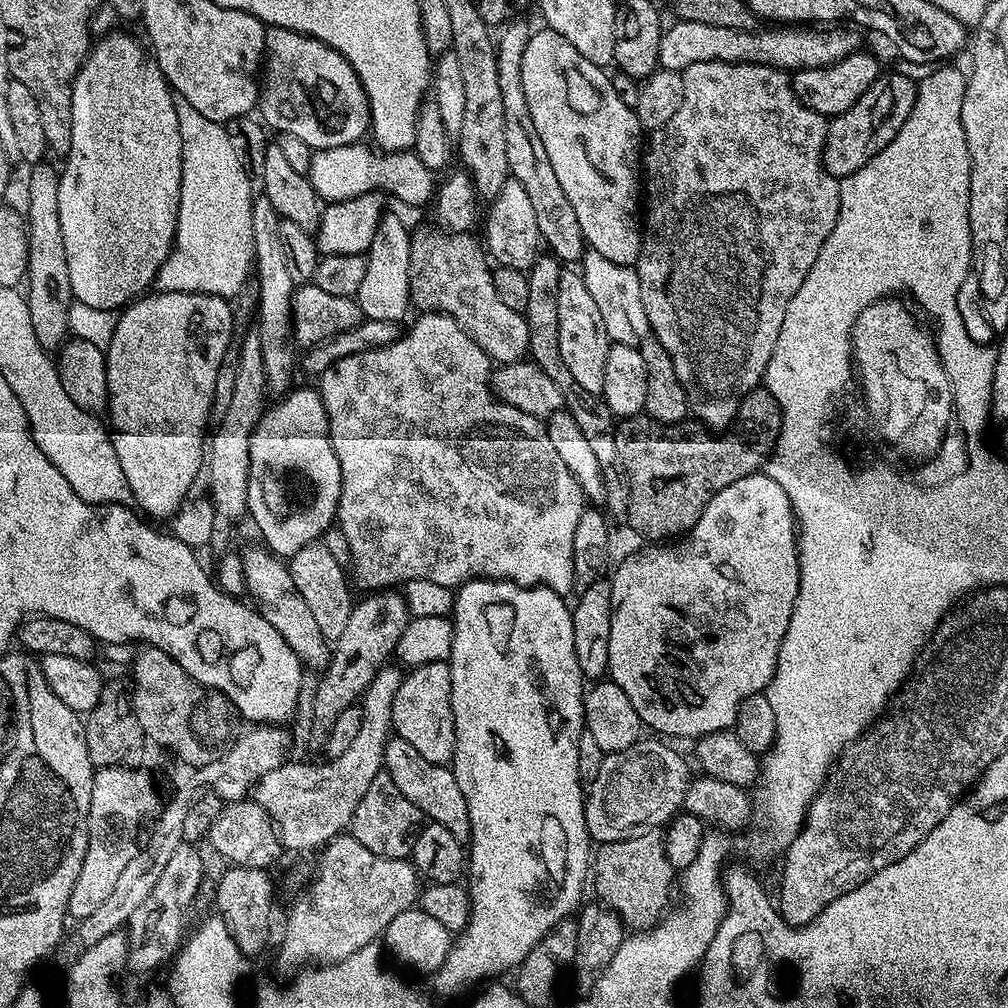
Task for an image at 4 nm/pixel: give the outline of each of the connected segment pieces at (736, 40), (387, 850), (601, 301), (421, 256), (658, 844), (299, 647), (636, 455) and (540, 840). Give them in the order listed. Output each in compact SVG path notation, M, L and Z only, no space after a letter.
M689 20L675 21L661 33L659 42L659 67L683 72L690 65L704 61L726 61L735 64L762 64L793 72L804 69L818 69L836 64L852 52L861 49L861 33L850 30L806 30L788 26L772 26L770 30L736 31L732 27L711 26L704 22Z
M382 770L374 778L374 782L370 782L362 802L358 802L352 816L350 834L358 842L362 842L362 846L366 846L370 854L378 854L382 858L406 860L411 857L414 842L425 823L424 812L418 810L418 806L414 806L414 802L410 802L410 798L406 798L406 794L398 790L394 778L390 778L390 774Z
M588 250L582 261L582 275L586 290L590 290L594 303L598 306L598 314L602 314L602 326L606 326L609 341L639 348L650 334L650 329L646 306L642 306L642 286L638 282L635 267L615 264L610 262L610 258L602 258L602 254Z
M471 231L466 232L420 232L411 237L412 249L410 250L410 270L408 281L410 290L408 295L411 303L416 304L425 313L440 312L444 316L454 318L458 326L462 326L464 333L472 339L473 345L480 348L496 360L497 365L518 362L528 356L528 323L524 320L524 313L510 310L505 306L502 298L498 298L498 290L494 290L492 281L492 268L489 257L486 255L486 248L479 239L476 240Z
M658 828L641 830L625 840L599 845L594 852L594 880L595 876L600 883L599 899L612 911L617 912L620 919L632 930L647 930L655 928L660 923L662 917L669 911L668 899L671 898L672 892L674 896L674 885L678 880L677 869L672 868L670 858L666 858L663 831Z
M256 544L240 552L242 566L246 570L248 596L256 599L254 601L256 611L262 614L262 618L266 618L266 622L270 622L270 626L274 626L274 630L278 630L278 634L282 634L282 638L286 638L286 646L290 646L290 650L298 654L301 664L309 669L327 668L328 661L332 658L330 641L324 637L322 630L318 630L318 621L314 619L314 613L310 610L310 606L306 606L302 594L298 594L298 586L294 586L294 578L287 563L268 551L267 547Z
M761 386L746 394L740 403L740 413L736 415L735 423L723 434L713 435L692 418L685 418L679 424L663 424L647 414L623 417L615 429L618 458L622 458L622 466L630 482L630 506L626 523L638 535L645 536L648 539L645 541L668 542L683 537L696 525L698 518L702 518L702 510L706 510L710 498L714 498L718 490L726 490L730 482L738 482L738 478L746 478L767 465L768 457L780 437L780 407L774 394Z
M468 580L465 584L460 585L455 589L454 599L452 602L452 610L450 619L452 622L452 630L454 640L452 642L452 649L447 658L448 669L450 670L450 686L452 687L452 709L454 710L454 730L456 731L456 749L452 755L451 770L454 778L458 782L459 788L462 789L462 798L466 798L466 810L470 814L470 847L466 852L466 887L468 889L468 901L472 903L470 906L470 914L468 915L468 925L465 926L464 931L459 933L451 941L451 948L449 953L446 954L445 961L434 973L436 979L436 988L444 996L456 996L459 992L467 990L471 984L476 984L479 980L483 982L491 981L499 972L504 972L507 968L515 969L526 958L526 954L530 954L530 950L534 950L534 946L538 946L540 939L545 936L555 924L560 921L569 919L581 907L584 896L584 879L589 879L590 876L590 848L588 852L588 844L590 845L590 837L586 830L586 818L584 817L584 797L586 795L585 785L579 778L578 770L578 740L586 729L584 722L584 698L586 695L586 678L582 674L582 670L578 666L578 658L574 654L574 626L572 625L572 608L569 605L564 605L565 597L561 593L550 590L543 586L534 588L525 588L522 584L514 584L511 580Z

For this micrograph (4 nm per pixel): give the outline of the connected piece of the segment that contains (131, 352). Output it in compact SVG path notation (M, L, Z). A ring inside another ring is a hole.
M157 292L141 295L133 299L117 315L114 326L114 338L110 338L110 346L106 349L106 382L108 383L108 406L106 416L112 419L110 435L114 454L118 454L118 463L122 465L122 474L126 474L126 482L132 491L135 507L145 517L168 516L175 517L181 504L189 499L192 483L196 475L201 475L206 464L206 433L209 431L208 420L212 416L212 399L214 398L214 382L218 382L218 370L222 366L224 356L233 347L232 324L234 325L234 308L225 297L211 296L201 292Z

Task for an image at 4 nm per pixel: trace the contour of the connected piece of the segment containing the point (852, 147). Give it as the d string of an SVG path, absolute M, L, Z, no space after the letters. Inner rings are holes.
M898 70L885 71L850 110L831 117L824 147L824 165L831 176L843 178L854 174L854 170L862 170L874 154L886 150L886 146L894 142L898 130L902 130L902 122L906 122L910 110L914 110L916 86L917 81Z

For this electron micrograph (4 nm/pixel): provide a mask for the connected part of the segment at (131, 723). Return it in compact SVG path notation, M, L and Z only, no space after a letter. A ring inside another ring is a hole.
M109 679L102 690L102 698L98 698L98 706L86 714L84 720L84 733L86 734L86 750L90 754L93 769L108 767L122 767L139 769L144 763L144 744L146 737L142 726L138 726L138 718L132 713L132 701L126 691L126 684L120 680Z

